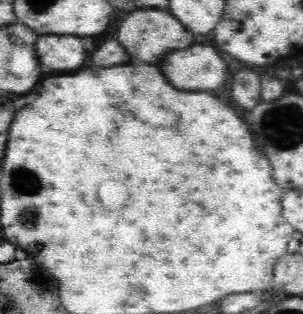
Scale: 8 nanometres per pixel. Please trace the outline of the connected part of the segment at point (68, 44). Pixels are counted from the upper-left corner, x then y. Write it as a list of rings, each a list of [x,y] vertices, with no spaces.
[[[42,36],[36,44],[42,70],[74,70],[86,62],[86,50],[76,36]]]

